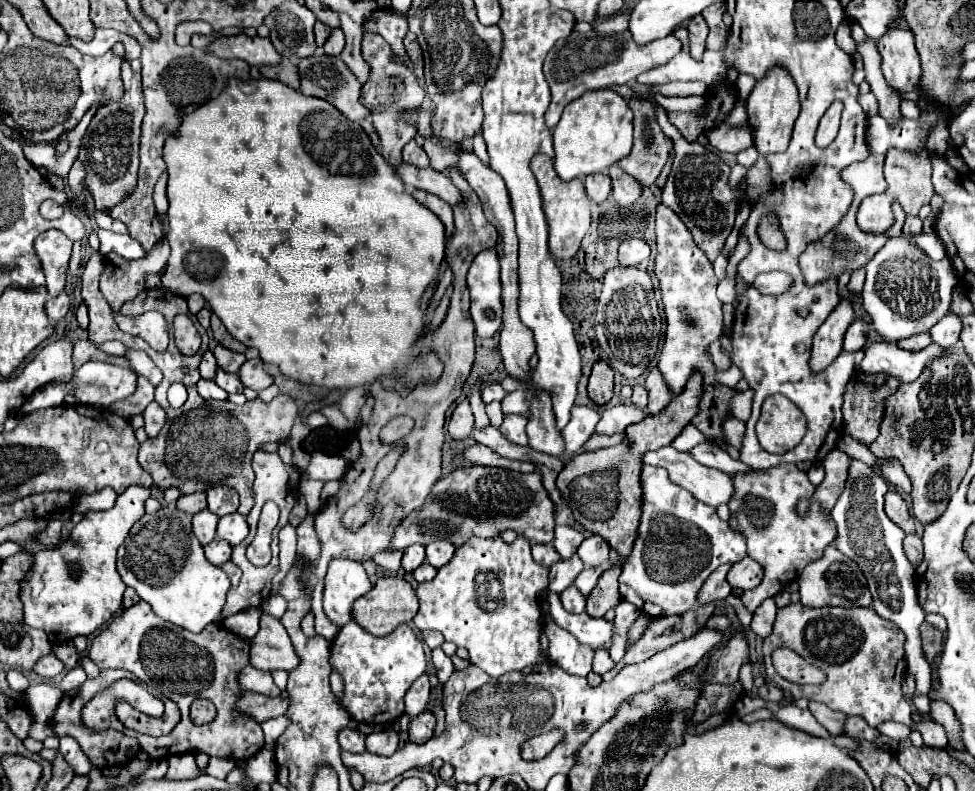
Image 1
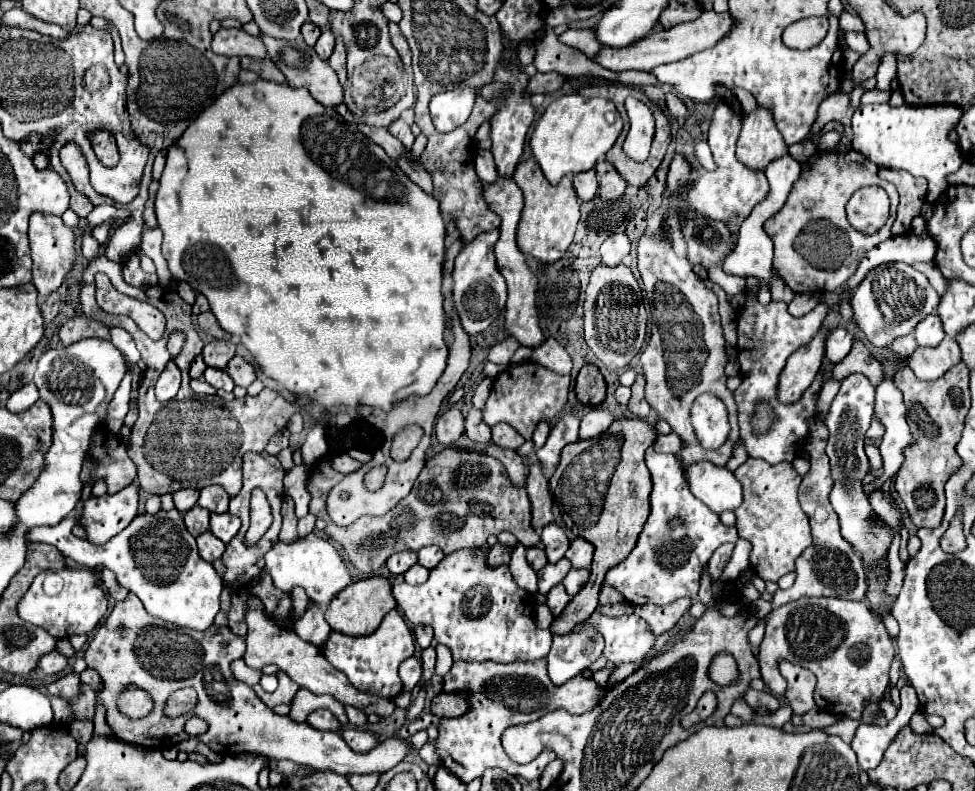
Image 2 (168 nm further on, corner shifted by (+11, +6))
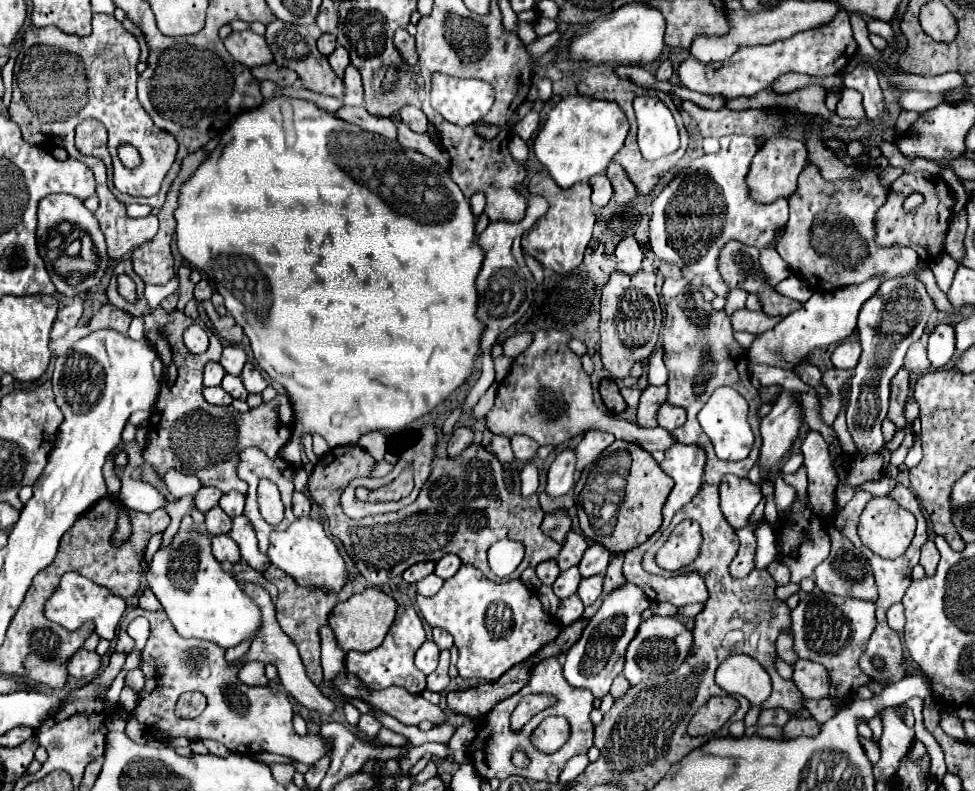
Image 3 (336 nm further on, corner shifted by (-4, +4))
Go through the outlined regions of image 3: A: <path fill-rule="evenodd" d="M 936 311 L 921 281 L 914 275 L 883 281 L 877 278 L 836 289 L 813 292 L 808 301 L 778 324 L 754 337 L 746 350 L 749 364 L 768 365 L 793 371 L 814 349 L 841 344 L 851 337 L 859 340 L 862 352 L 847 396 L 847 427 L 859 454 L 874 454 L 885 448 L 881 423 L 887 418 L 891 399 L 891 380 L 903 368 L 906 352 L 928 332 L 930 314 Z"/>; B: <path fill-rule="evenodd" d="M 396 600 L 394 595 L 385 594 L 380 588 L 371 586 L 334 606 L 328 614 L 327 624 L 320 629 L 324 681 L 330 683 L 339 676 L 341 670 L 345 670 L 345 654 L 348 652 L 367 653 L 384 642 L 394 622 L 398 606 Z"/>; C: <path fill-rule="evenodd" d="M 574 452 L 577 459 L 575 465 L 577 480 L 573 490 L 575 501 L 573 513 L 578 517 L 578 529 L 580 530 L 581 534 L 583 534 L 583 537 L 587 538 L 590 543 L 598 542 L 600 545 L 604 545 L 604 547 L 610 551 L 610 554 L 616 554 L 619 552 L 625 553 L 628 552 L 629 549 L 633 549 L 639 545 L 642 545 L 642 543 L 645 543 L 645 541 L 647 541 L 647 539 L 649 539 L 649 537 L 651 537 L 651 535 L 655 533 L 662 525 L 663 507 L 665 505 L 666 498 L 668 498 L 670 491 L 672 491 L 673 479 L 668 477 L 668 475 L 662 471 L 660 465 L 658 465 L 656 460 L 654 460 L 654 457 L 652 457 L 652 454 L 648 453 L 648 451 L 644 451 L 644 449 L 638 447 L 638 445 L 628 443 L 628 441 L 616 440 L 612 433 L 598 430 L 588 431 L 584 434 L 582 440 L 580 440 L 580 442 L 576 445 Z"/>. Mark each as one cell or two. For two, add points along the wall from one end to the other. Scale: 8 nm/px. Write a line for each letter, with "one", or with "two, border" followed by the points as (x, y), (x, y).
A: two, border (883, 281), (861, 305), (856, 319), (855, 335)
B: two, border (328, 624), (329, 629), (333, 633), (335, 643), (344, 654)
C: two, border (616, 440), (595, 461), (576, 475)

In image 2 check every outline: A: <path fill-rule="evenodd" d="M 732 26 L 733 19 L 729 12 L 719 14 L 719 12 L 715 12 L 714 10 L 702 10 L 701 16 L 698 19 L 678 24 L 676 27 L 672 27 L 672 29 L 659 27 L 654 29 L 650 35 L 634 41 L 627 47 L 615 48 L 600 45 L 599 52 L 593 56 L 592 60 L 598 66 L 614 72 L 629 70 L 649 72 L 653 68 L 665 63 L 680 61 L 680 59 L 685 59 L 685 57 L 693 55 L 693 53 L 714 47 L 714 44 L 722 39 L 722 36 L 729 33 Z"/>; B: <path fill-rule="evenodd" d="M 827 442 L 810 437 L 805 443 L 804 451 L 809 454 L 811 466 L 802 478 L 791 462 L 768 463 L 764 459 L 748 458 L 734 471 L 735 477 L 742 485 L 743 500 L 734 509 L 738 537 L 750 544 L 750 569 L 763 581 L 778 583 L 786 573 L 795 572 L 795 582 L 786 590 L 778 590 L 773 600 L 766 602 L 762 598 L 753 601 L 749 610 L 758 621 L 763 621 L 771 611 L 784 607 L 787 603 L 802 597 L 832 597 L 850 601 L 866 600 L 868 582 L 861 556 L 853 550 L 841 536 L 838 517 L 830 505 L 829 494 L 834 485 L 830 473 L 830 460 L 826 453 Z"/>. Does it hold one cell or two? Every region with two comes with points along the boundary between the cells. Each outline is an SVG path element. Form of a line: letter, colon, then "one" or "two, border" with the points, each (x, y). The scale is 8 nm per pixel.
A: one
B: two, border (802, 478), (797, 489), (797, 500), (809, 523), (811, 543), (795, 560), (794, 571)

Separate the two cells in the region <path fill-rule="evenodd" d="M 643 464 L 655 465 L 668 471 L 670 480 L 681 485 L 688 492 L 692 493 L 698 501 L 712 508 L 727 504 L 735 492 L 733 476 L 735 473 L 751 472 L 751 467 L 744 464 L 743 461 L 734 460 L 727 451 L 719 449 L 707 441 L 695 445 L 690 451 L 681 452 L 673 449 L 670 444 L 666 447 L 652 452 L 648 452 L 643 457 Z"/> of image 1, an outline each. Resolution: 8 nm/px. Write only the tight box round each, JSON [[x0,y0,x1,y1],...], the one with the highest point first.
[[687,441,751,474],[643,444,735,508]]

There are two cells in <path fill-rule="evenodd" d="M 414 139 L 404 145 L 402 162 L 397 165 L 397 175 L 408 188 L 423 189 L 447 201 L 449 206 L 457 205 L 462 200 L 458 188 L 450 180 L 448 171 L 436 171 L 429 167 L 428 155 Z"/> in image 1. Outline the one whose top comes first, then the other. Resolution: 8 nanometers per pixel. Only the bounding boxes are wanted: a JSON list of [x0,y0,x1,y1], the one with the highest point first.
[[402,139,429,168],[397,162,462,206]]

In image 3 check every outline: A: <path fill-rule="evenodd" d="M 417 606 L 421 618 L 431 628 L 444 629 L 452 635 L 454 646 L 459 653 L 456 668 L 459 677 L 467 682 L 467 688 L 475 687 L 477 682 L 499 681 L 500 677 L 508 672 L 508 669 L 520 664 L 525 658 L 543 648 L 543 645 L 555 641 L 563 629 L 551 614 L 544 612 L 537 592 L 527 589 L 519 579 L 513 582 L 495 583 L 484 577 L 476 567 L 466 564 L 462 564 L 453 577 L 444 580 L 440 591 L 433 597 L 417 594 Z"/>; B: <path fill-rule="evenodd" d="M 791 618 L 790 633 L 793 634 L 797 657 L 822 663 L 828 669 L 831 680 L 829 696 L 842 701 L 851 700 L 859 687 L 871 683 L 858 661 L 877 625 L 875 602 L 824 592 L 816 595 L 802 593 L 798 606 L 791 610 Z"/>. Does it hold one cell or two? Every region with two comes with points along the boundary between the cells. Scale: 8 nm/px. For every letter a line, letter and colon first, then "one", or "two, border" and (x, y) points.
A: one
B: one

